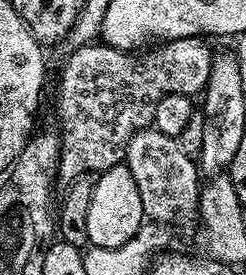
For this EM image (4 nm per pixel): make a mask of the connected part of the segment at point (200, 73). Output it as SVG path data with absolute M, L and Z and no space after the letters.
M203 35L178 38L159 46L149 47L147 51L124 51L109 48L103 42L93 42L75 48L67 54L68 61L60 72L60 93L56 96L56 116L60 119L58 135L60 138L59 179L64 182L77 180L87 172L102 173L107 168L121 163L130 138L136 132L149 127L154 118L154 109L166 94L186 94L195 97L203 93L208 84L214 51Z

